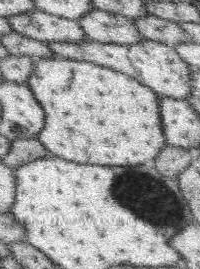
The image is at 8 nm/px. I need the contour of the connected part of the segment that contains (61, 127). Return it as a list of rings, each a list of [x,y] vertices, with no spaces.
[[[60,56],[34,57],[32,74],[26,83],[44,109],[44,128],[38,140],[52,156],[60,156],[80,164],[100,166],[136,166],[154,160],[164,146],[164,130],[159,113],[160,97],[149,86],[127,74],[92,62],[65,59]]]

